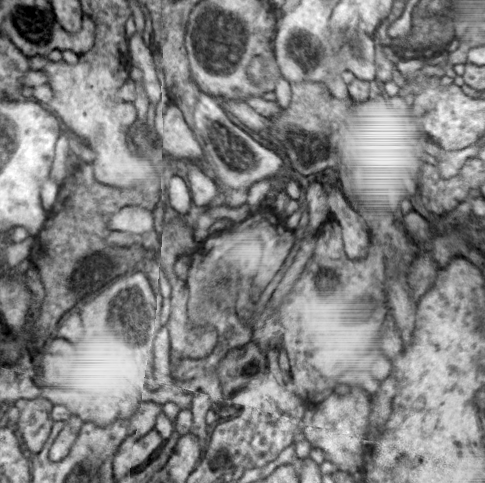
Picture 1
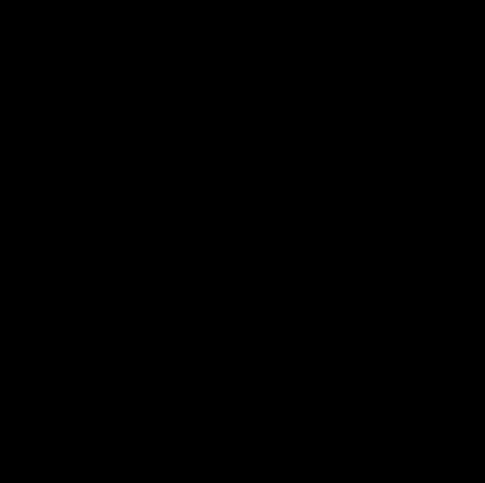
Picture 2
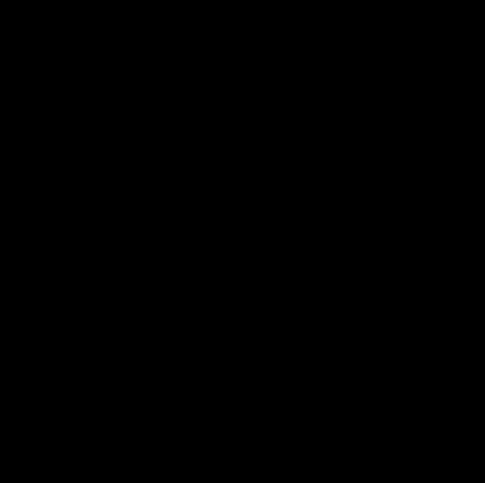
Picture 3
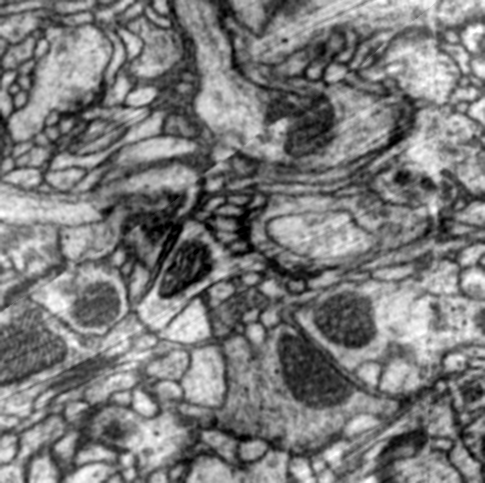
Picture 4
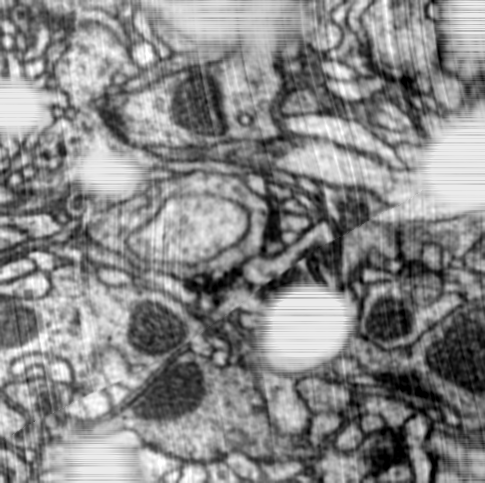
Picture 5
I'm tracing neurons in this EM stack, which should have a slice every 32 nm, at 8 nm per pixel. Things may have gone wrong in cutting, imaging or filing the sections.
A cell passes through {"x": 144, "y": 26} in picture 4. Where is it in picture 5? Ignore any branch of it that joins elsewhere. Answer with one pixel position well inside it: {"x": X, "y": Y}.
{"x": 311, "y": 22}

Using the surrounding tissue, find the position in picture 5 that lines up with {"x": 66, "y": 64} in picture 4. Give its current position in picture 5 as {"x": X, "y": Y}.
{"x": 409, "y": 30}

